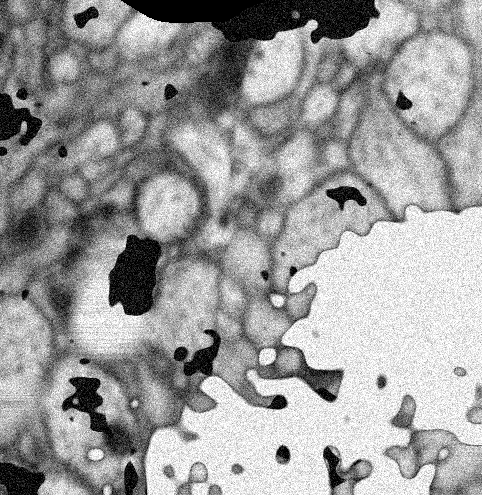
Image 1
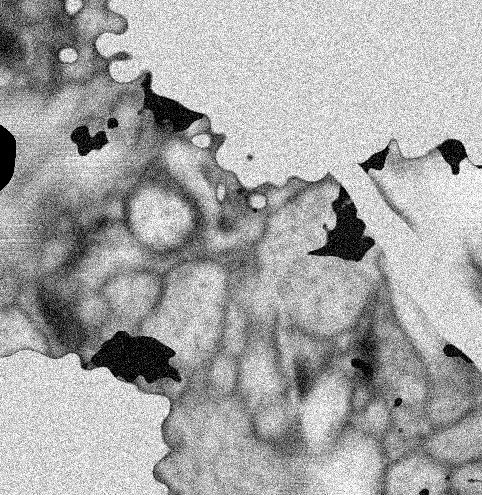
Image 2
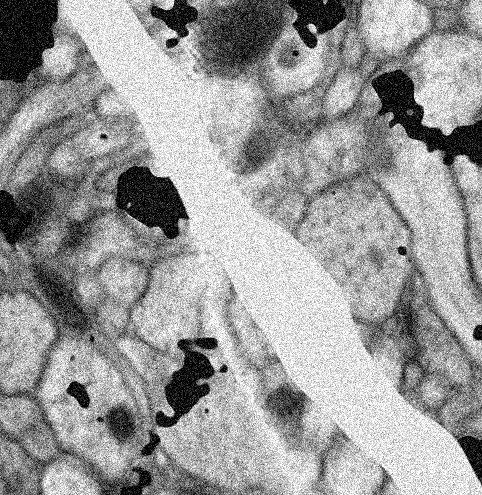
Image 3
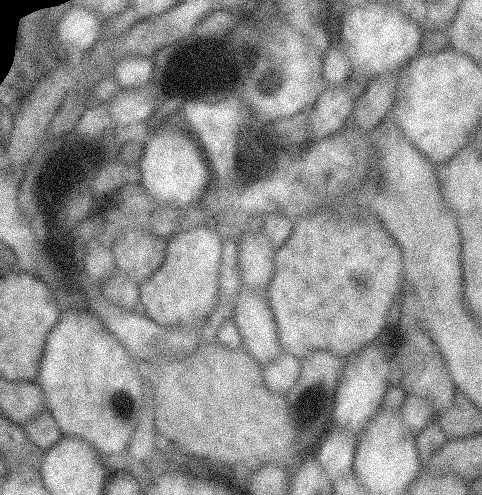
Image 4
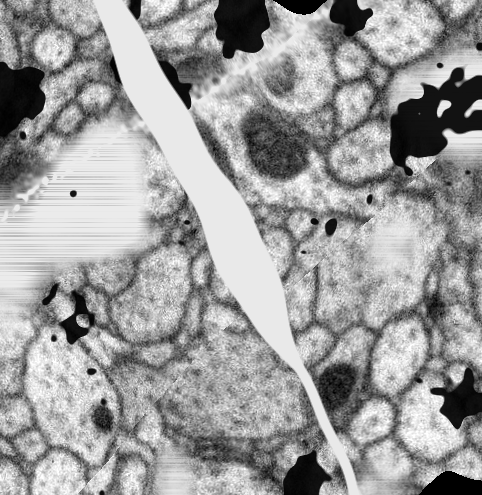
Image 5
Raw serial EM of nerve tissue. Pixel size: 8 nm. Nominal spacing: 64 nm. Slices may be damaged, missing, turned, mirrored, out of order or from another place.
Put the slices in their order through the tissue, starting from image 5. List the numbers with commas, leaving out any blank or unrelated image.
5, 4, 3, 2, 1

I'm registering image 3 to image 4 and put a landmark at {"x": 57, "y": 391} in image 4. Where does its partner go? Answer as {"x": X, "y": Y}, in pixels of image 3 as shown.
{"x": 57, "y": 405}

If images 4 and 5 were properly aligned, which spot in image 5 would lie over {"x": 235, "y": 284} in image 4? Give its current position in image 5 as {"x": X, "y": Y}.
{"x": 203, "y": 304}

